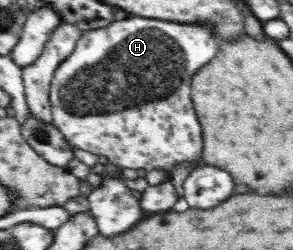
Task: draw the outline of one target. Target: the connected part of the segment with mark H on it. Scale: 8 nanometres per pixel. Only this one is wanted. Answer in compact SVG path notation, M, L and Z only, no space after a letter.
M128 17L122 21L111 21L110 25L100 27L100 29L89 29L82 32L82 37L78 39L72 53L67 55L54 69L52 79L49 81L49 107L51 107L51 115L53 116L53 125L64 135L64 137L72 145L78 149L89 151L94 155L106 156L111 166L116 165L125 169L126 173L132 174L137 169L151 171L152 169L163 169L169 176L176 165L184 163L184 161L198 161L201 155L202 137L200 137L200 125L198 119L192 111L192 101L188 99L190 95L190 87L188 87L188 73L196 71L196 67L200 67L200 63L206 63L212 55L216 55L216 29L206 25L206 23L180 23L176 21L162 21L162 19L140 19L136 21L136 17Z

